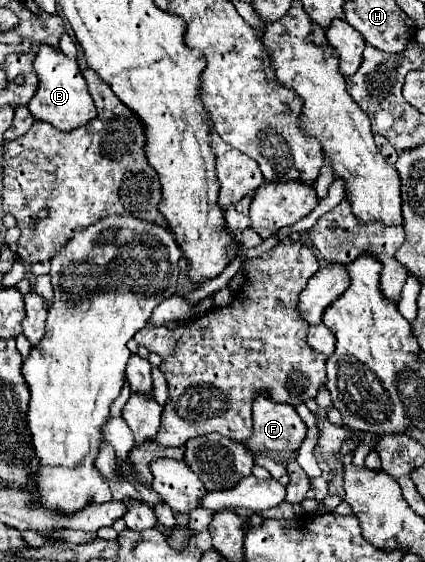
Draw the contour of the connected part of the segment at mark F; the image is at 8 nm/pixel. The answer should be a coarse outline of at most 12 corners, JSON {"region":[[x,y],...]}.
{"region":[[255,398],[251,452],[297,452],[307,426],[293,406]]}

